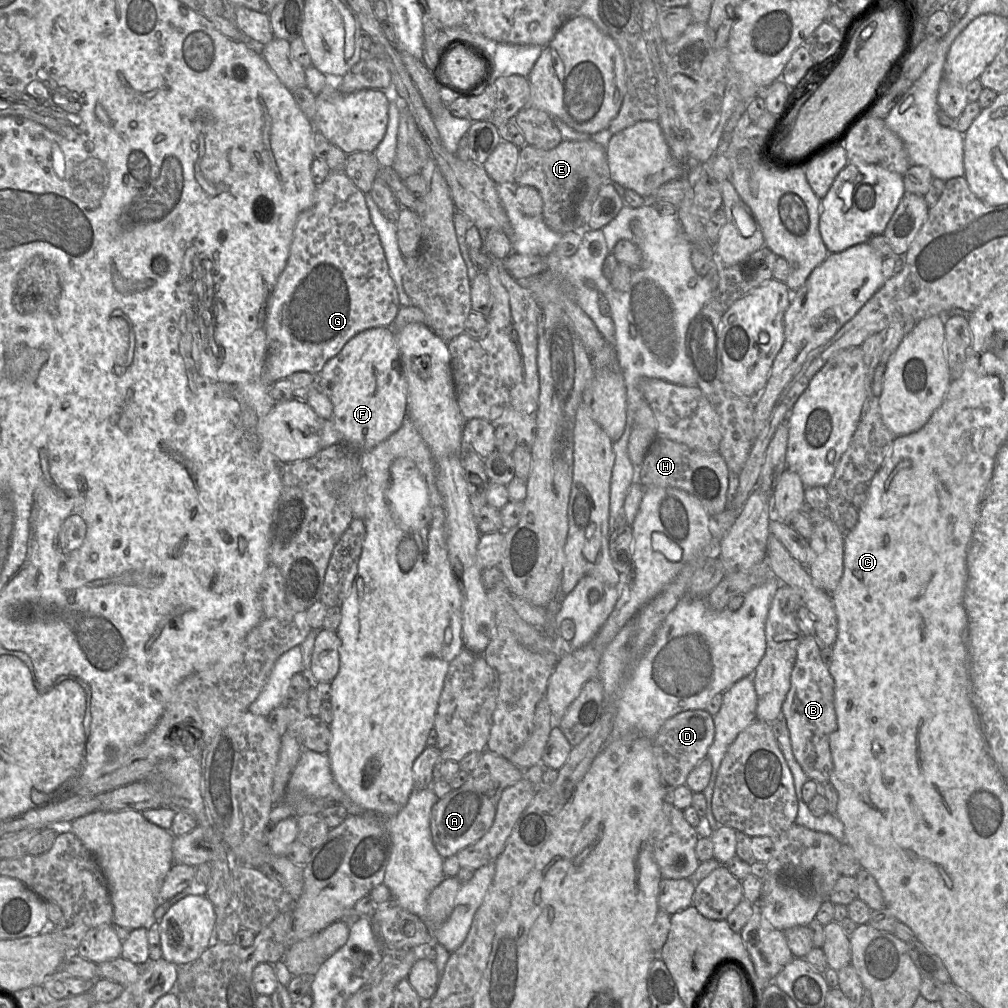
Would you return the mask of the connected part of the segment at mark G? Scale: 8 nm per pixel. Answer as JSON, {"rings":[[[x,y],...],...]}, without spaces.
{"rings":[[[331,170],[326,179],[320,185],[317,185],[314,199],[310,207],[304,210],[297,219],[286,265],[279,275],[267,302],[265,320],[267,350],[263,367],[264,382],[268,385],[272,385],[276,381],[288,378],[296,372],[318,374],[326,362],[336,356],[345,344],[355,335],[371,328],[391,327],[400,307],[398,292],[390,276],[388,263],[378,232],[371,220],[366,204],[365,193],[362,192],[344,172]]]}

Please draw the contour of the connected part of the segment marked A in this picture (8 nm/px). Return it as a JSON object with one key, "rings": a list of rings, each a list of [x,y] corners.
{"rings":[[[485,749],[468,780],[460,788],[439,799],[432,807],[430,829],[433,844],[439,855],[442,858],[455,856],[460,850],[480,840],[494,822],[503,791],[524,777],[524,770],[507,758]]]}

